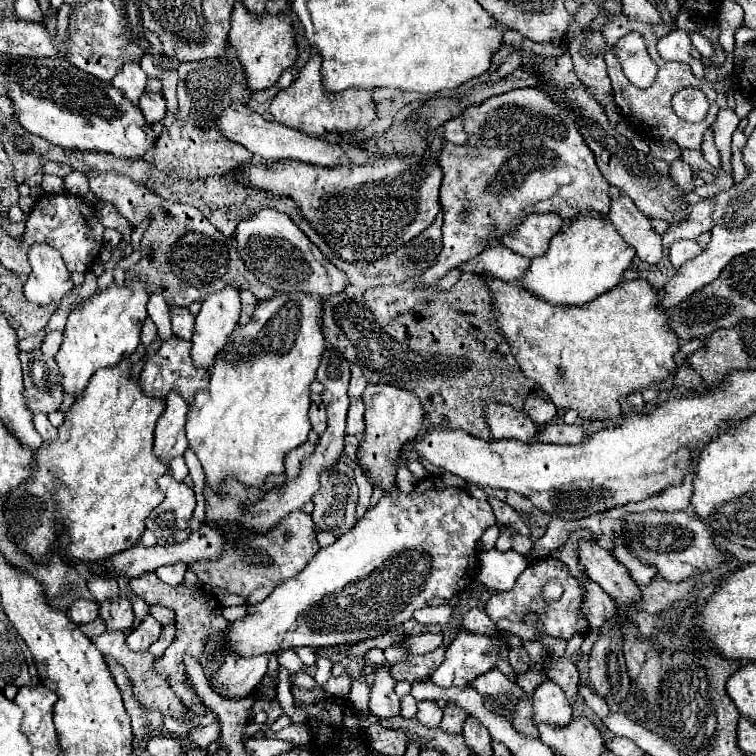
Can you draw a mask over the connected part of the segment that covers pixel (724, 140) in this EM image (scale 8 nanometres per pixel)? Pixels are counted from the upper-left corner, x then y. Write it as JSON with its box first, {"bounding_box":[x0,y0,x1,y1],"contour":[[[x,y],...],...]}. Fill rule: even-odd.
{"bounding_box":[711,108,739,170],"contour":[[[723,108],[723,110],[719,110],[717,120],[711,126],[717,150],[721,152],[721,164],[725,170],[731,170],[731,164],[729,164],[729,160],[731,160],[731,136],[737,130],[737,124],[739,124],[739,116],[735,114],[735,110]]]}

